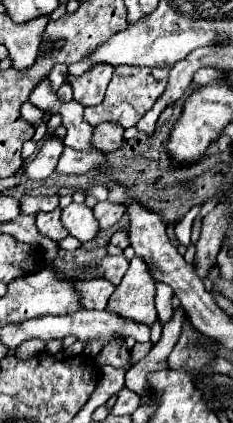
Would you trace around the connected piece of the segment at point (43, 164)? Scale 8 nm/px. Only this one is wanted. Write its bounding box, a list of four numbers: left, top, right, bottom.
[25,137,63,179]

